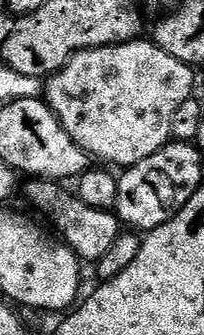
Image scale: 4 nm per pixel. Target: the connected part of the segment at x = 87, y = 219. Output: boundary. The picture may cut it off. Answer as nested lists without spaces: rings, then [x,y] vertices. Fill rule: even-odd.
[[[34,179],[29,184],[27,199],[58,228],[57,236],[79,259],[97,263],[104,255],[108,255],[120,232],[120,222],[113,212],[88,207],[71,190],[69,193],[65,184],[57,181]]]

